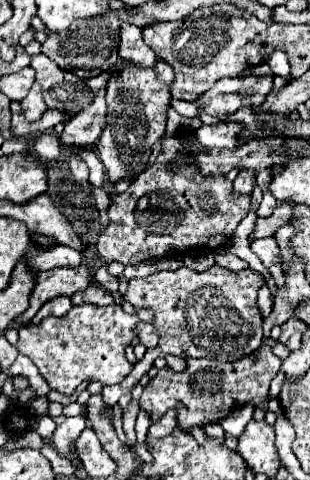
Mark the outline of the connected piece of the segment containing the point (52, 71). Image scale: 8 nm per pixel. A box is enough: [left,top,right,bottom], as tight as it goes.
[30,54,92,114]

